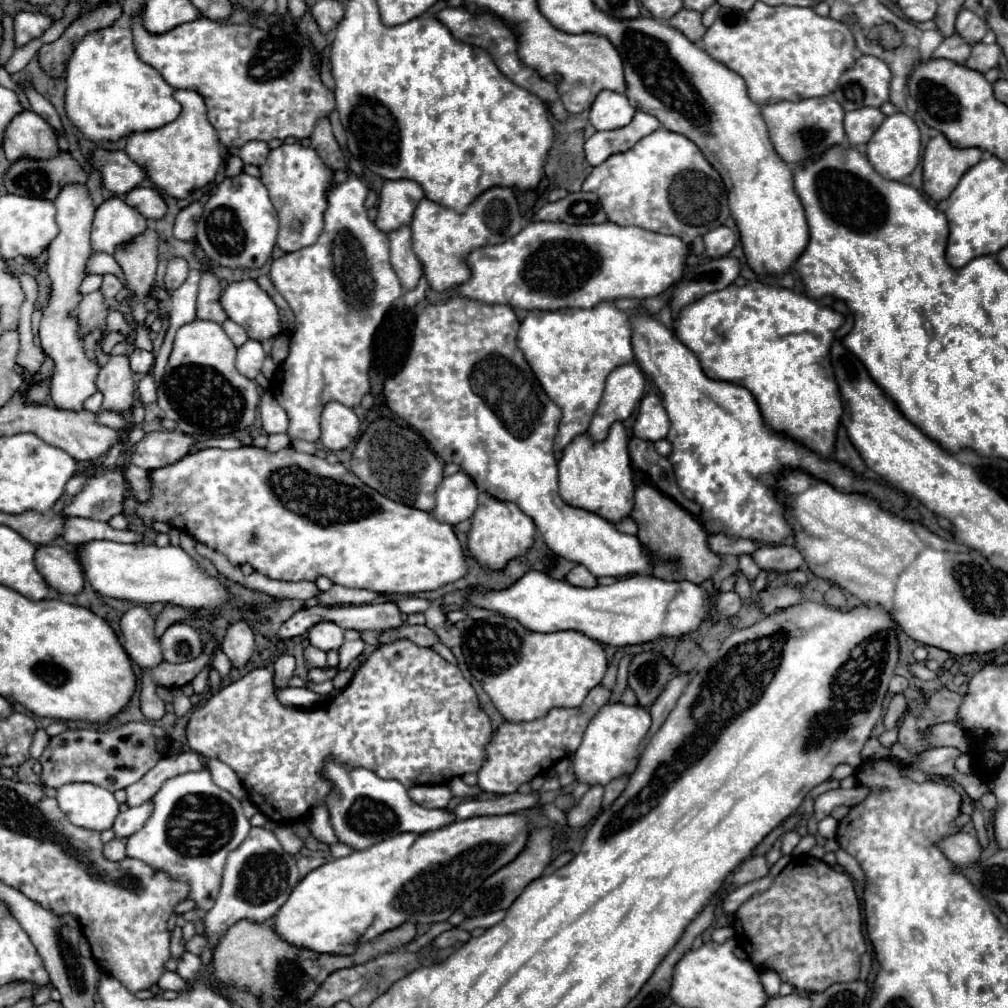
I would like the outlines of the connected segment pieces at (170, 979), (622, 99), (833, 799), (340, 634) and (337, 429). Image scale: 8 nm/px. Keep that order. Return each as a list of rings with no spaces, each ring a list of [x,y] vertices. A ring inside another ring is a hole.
[[[166,971],[162,977],[160,977],[160,981],[158,981],[158,987],[160,989],[172,989],[172,991],[182,991],[184,987],[186,987],[186,981],[178,975],[178,973],[174,973],[174,971]]]
[[[600,91],[590,107],[590,123],[598,131],[610,131],[626,127],[632,121],[636,109],[628,103],[628,97],[616,91]]]
[[[856,785],[852,789],[832,789],[832,791],[826,791],[814,803],[814,817],[816,817],[816,821],[822,821],[838,805],[854,807],[856,803],[862,803],[868,797],[868,793],[870,793],[870,787],[864,787],[864,785]]]
[[[316,623],[310,631],[308,631],[308,639],[316,649],[322,651],[338,651],[342,647],[344,641],[344,631],[336,625],[336,623]]]
[[[336,401],[326,403],[320,425],[322,425],[320,441],[328,451],[346,449],[352,441],[360,437],[360,419],[350,407]]]

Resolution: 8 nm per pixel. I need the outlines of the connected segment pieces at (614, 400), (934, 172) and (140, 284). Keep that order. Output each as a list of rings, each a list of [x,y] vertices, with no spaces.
[[[628,363],[628,365],[614,369],[608,375],[604,397],[602,397],[602,401],[600,401],[600,405],[592,417],[592,423],[588,427],[588,437],[596,439],[596,441],[606,439],[608,427],[612,427],[612,423],[616,423],[616,421],[626,421],[632,415],[636,403],[642,399],[642,393],[644,393],[644,373],[640,371],[640,367],[636,363]]]
[[[936,135],[924,149],[924,191],[930,199],[942,201],[956,189],[960,175],[982,159],[980,149],[952,147],[944,135]]]
[[[146,229],[144,235],[120,247],[114,253],[114,259],[120,263],[124,271],[128,297],[146,299],[150,295],[156,275],[156,247],[158,247],[156,231]]]

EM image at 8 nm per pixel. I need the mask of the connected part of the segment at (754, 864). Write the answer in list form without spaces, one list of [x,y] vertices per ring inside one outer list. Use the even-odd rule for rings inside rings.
[[[752,857],[748,861],[744,861],[738,871],[734,873],[732,877],[732,883],[734,887],[742,887],[750,881],[756,881],[756,879],[762,879],[764,875],[768,873],[768,865],[766,865],[766,859],[764,857]]]

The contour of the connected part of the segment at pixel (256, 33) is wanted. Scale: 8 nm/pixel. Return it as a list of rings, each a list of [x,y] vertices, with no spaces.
[[[132,17],[132,33],[134,47],[138,57],[158,69],[162,77],[174,89],[196,91],[204,97],[208,107],[208,121],[218,133],[218,139],[226,147],[242,147],[252,139],[270,141],[270,139],[304,139],[312,135],[316,119],[330,115],[334,109],[334,93],[330,93],[312,63],[312,51],[306,47],[308,39],[300,37],[296,27],[282,27],[280,35],[272,35],[270,31],[258,29],[254,25],[232,25],[232,23],[214,23],[210,19],[194,19],[190,23],[182,23],[162,35],[154,35],[144,29],[142,17]]]

